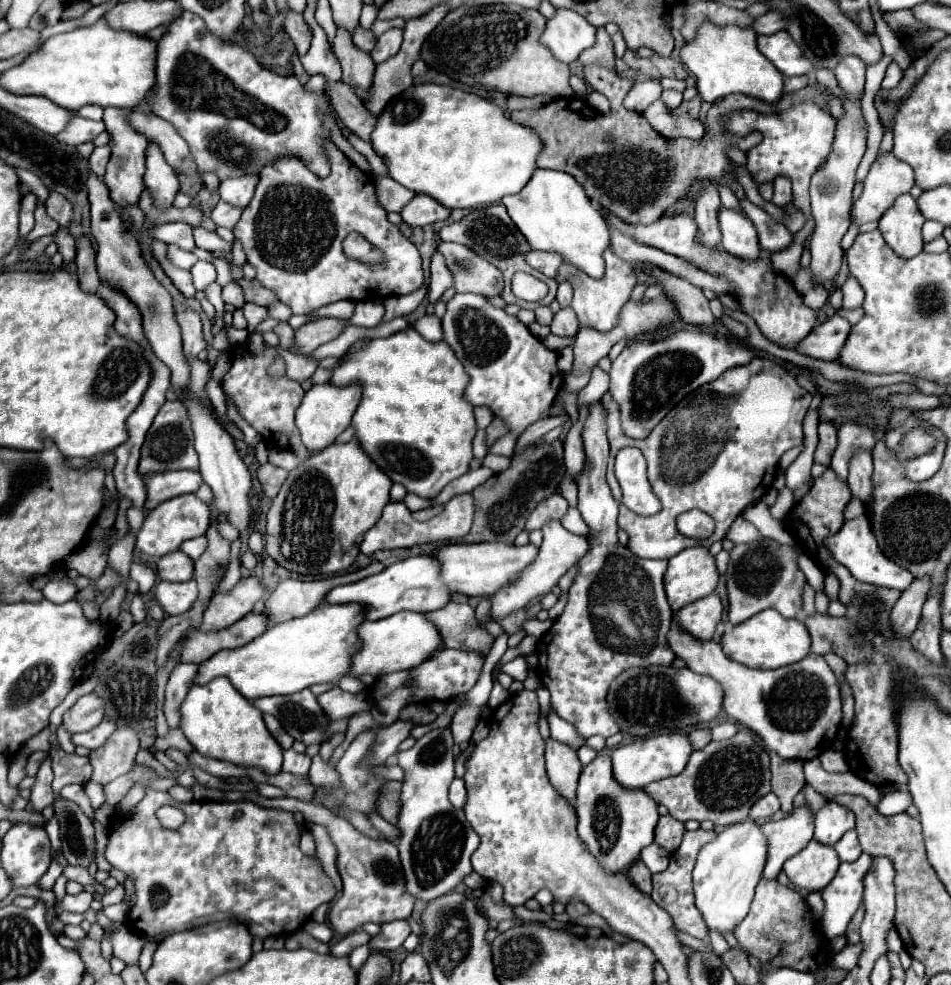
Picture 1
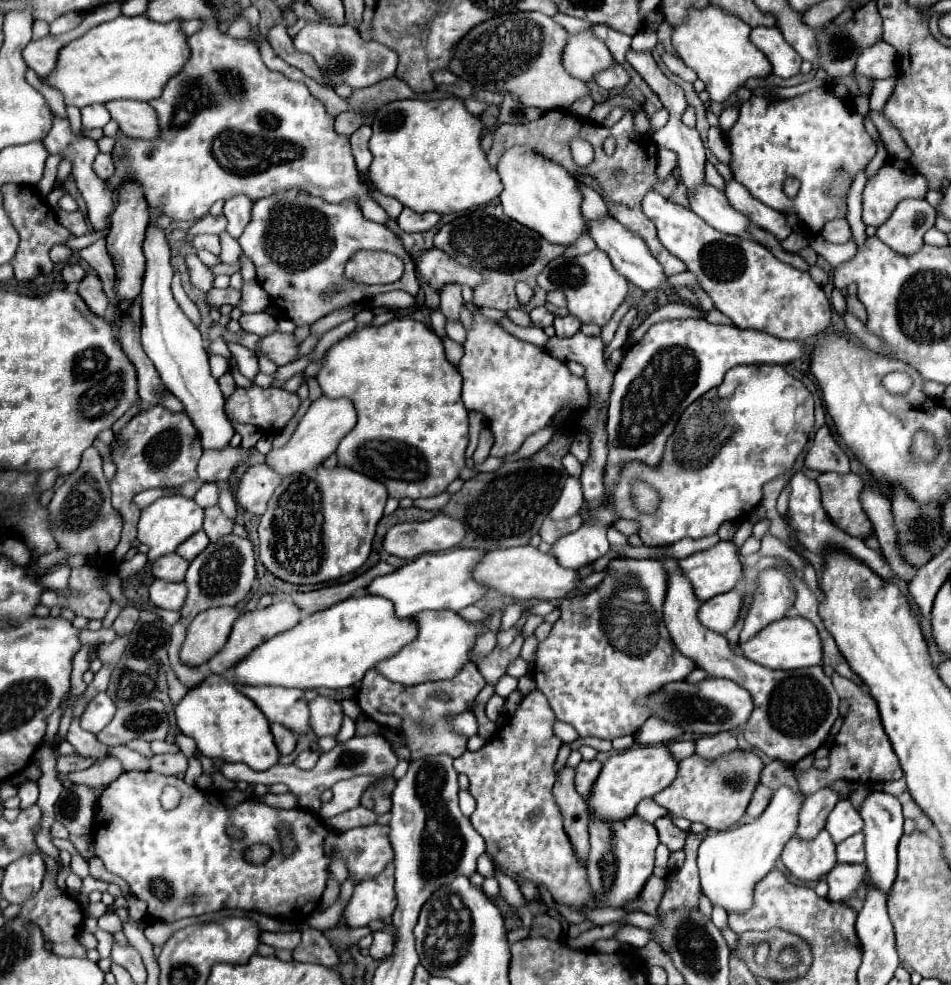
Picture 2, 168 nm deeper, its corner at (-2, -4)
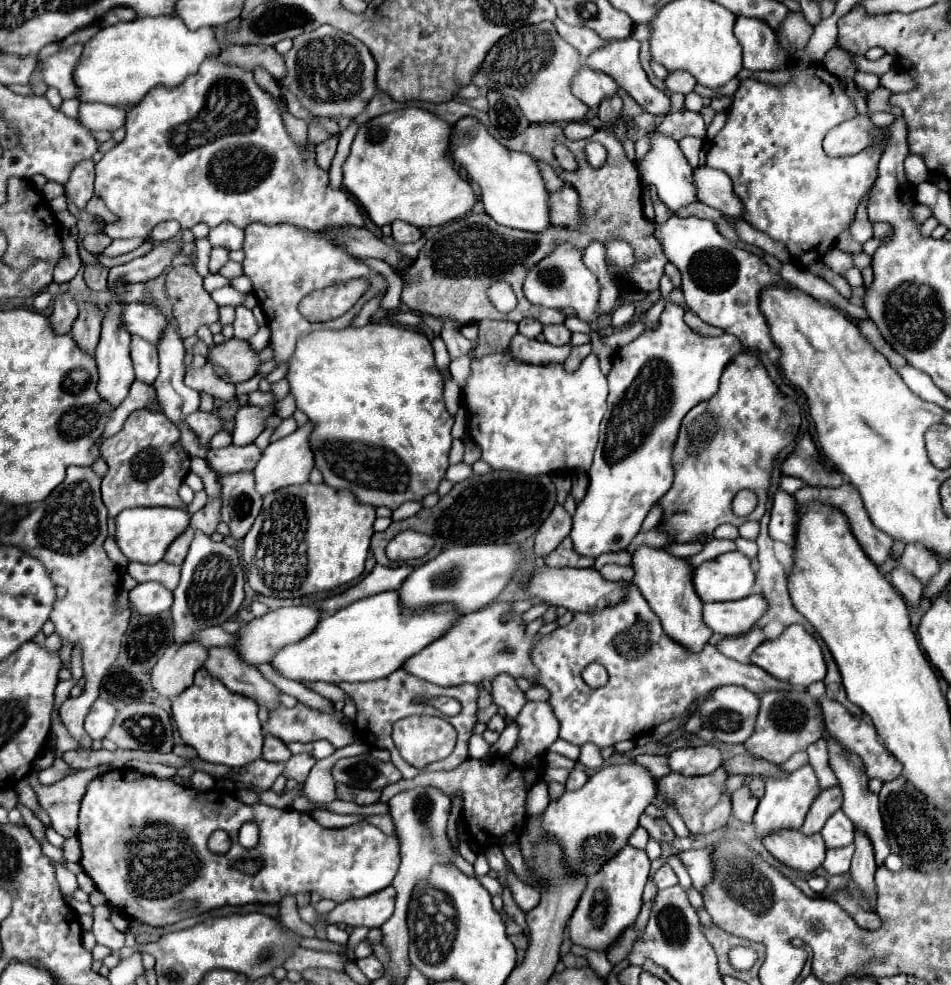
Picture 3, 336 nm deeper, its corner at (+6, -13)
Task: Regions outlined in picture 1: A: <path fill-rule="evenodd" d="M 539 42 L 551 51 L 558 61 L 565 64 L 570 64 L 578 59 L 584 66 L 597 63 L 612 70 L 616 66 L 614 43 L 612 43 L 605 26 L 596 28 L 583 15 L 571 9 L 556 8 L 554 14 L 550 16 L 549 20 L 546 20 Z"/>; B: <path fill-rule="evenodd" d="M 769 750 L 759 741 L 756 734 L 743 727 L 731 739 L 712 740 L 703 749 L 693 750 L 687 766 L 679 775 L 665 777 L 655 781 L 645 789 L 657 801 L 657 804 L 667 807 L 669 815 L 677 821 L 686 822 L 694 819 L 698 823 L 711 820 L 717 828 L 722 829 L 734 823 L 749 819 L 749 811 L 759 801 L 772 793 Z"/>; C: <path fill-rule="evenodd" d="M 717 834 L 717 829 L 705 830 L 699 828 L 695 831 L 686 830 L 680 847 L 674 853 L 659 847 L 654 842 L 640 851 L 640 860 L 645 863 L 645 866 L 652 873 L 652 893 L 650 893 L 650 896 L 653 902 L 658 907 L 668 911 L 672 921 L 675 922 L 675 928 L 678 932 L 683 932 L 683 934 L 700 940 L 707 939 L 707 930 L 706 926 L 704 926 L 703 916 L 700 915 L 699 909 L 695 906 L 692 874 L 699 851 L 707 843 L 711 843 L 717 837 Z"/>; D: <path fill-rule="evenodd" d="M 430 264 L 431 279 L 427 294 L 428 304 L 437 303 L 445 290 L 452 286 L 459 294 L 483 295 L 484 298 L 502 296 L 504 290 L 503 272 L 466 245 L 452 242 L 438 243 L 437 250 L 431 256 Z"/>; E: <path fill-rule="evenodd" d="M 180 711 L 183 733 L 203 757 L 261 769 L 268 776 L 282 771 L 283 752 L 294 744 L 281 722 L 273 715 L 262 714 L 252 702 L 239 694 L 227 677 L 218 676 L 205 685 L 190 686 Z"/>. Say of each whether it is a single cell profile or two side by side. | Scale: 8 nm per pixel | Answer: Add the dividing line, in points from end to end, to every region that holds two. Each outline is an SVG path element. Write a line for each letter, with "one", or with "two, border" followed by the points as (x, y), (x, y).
A: two, border (597, 28), (594, 43), (585, 48), (578, 55), (578, 58)
B: one
C: two, border (670, 853), (665, 868), (652, 874)
D: two, border (438, 249), (438, 252), (444, 258), (446, 268), (451, 274), (452, 285)
E: two, border (263, 714), (264, 725), (283, 750)

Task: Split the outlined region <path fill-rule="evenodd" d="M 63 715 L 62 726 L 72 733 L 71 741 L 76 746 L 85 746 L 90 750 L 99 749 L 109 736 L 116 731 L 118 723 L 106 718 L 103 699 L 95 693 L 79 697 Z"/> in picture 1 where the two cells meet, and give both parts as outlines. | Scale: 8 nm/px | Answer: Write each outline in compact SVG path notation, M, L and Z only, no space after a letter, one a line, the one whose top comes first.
M95 693L79 697L63 715L62 726L68 733L77 734L91 731L106 718L103 699Z
M105 718L104 721L91 729L91 731L85 731L84 733L72 734L71 741L76 746L85 746L90 750L99 749L103 746L109 736L116 731L118 723L111 723L109 718Z

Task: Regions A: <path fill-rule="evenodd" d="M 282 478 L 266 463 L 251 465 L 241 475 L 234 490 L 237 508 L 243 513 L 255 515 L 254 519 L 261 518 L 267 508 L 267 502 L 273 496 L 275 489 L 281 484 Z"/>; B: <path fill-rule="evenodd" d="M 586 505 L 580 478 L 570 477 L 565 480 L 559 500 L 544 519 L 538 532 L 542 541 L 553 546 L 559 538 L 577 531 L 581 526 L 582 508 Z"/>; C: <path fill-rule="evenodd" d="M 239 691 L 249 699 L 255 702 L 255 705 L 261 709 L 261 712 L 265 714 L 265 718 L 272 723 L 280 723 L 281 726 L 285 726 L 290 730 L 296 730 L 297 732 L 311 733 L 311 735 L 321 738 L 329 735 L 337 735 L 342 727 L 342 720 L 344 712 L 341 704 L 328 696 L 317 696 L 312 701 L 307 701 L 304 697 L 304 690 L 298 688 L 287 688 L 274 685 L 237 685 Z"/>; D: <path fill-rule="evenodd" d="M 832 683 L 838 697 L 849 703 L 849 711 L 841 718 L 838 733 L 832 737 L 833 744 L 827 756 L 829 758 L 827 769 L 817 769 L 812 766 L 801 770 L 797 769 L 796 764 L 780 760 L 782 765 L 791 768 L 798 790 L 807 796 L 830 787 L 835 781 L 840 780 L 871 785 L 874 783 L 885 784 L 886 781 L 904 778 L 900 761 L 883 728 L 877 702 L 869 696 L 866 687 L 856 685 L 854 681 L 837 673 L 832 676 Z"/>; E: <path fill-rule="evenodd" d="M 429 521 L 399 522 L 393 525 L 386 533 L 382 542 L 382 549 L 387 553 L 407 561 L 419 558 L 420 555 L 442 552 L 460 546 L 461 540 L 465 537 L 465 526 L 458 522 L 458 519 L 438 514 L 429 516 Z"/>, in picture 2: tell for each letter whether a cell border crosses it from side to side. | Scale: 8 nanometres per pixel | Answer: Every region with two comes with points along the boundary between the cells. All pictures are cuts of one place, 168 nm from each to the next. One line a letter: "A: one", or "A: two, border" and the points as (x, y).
A: one
B: two, border (580, 514), (574, 514), (563, 520), (554, 520), (549, 515)
C: two, border (308, 702), (308, 726), (310, 732)
D: one
E: one

